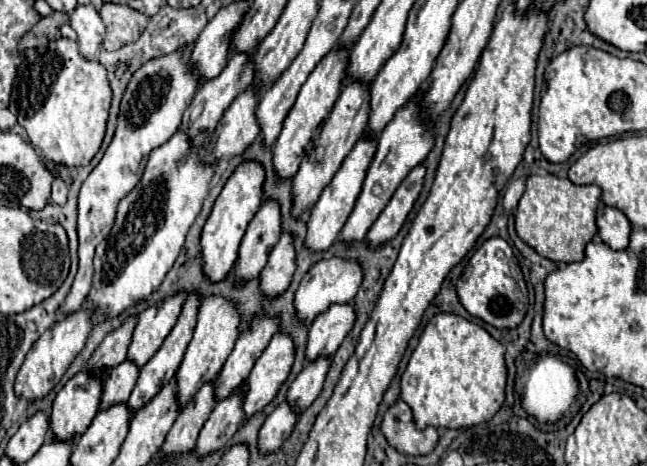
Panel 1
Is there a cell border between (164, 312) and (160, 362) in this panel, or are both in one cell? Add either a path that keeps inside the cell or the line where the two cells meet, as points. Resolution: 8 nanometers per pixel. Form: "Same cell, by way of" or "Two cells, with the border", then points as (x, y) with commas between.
Two cells, with the border (140, 368), (144, 367), (149, 362), (149, 359), (157, 353), (167, 335), (171, 333), (173, 327), (177, 324), (186, 296)

